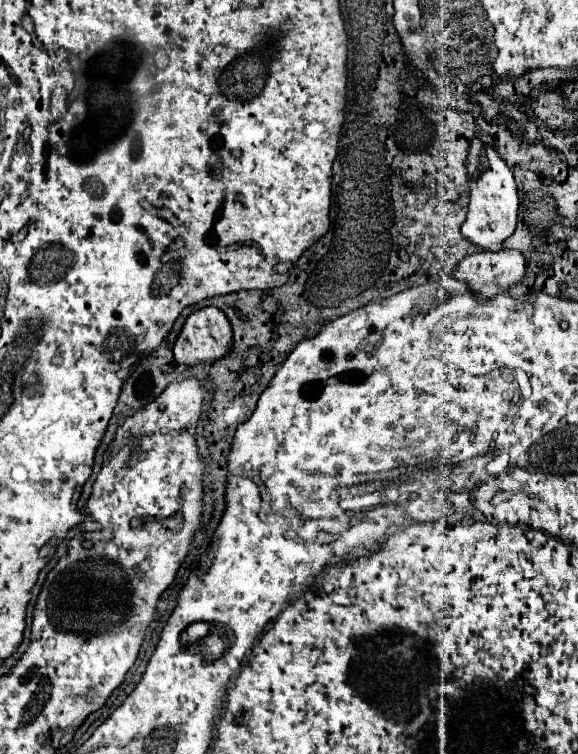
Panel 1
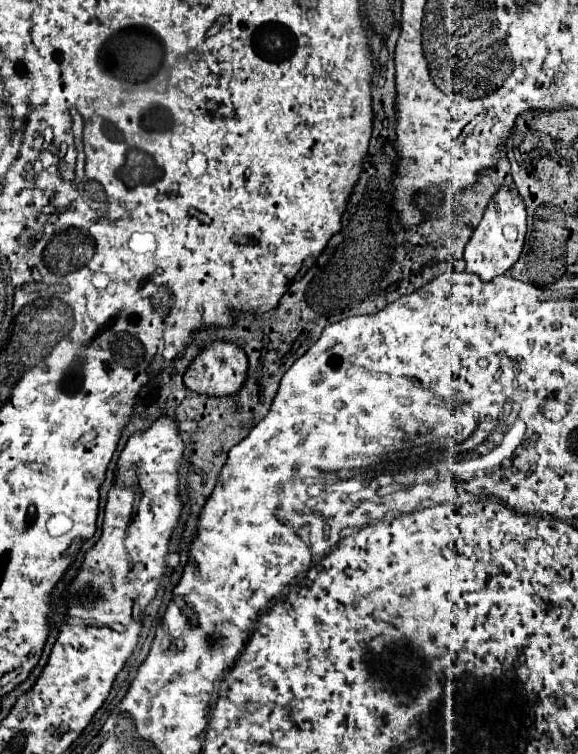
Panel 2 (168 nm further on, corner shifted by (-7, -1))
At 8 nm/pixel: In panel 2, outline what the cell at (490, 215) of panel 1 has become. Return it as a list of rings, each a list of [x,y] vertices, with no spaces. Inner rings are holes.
[[[501,185],[499,191],[489,201],[481,223],[475,227],[469,243],[465,245],[465,263],[467,273],[479,275],[483,281],[491,281],[497,275],[503,275],[517,259],[525,241],[525,229],[527,229],[527,211],[523,199],[519,199],[517,193],[509,185]]]

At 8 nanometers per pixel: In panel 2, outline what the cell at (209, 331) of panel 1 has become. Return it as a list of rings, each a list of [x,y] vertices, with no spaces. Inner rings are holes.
[[[209,341],[205,343],[205,347],[199,351],[199,355],[191,361],[191,365],[187,367],[183,381],[191,391],[203,393],[203,395],[211,395],[211,397],[221,397],[221,395],[235,395],[247,375],[247,357],[245,351],[231,343],[231,341]]]

